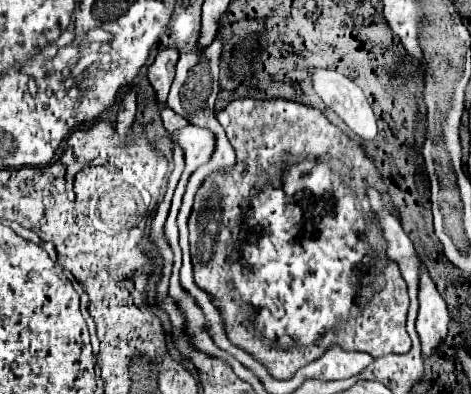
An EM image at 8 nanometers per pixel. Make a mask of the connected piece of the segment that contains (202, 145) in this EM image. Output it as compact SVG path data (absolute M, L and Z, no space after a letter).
M183 126L171 134L167 134L171 146L179 146L185 154L185 170L181 174L181 180L177 184L177 190L173 194L173 202L171 202L171 208L179 210L181 206L181 198L183 198L183 192L185 192L185 186L187 186L187 180L189 176L201 166L205 164L211 154L213 154L213 146L215 146L215 136L205 130L205 128L195 128L195 126Z

